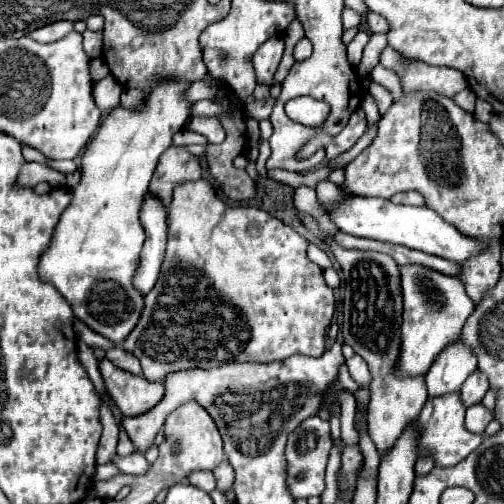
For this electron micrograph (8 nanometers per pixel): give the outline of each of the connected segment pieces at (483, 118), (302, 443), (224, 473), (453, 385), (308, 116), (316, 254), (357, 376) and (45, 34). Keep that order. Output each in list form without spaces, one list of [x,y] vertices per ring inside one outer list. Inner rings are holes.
[[[476,100],[476,112],[474,116],[480,120],[480,122],[488,122],[490,116],[492,116],[492,106],[486,104],[484,100]]]
[[[318,416],[306,418],[290,436],[286,442],[286,484],[294,498],[310,498],[320,496],[324,492],[324,470],[328,462],[328,452],[332,448],[332,436],[330,436],[330,424],[326,420],[320,420]],[[304,472],[306,478],[298,480],[296,476]]]
[[[222,460],[222,462],[214,468],[214,476],[216,476],[218,488],[220,488],[222,492],[224,492],[226,488],[230,488],[232,482],[234,482],[234,472],[232,472],[230,462],[228,462],[228,460]]]
[[[462,340],[452,344],[452,348],[446,348],[440,354],[440,360],[428,370],[426,386],[428,386],[428,396],[438,398],[444,394],[460,392],[462,384],[466,378],[476,370],[476,356],[464,348]]]
[[[308,96],[294,98],[286,104],[286,114],[294,122],[300,122],[300,124],[306,124],[306,126],[320,126],[326,120],[328,110],[330,108],[328,108],[326,102],[320,102],[320,100],[308,98]]]
[[[309,243],[308,245],[307,256],[310,261],[318,264],[320,268],[328,268],[328,266],[332,266],[332,264],[330,264],[330,258],[328,258],[328,254],[326,254],[313,243]]]
[[[354,354],[350,360],[346,360],[346,364],[348,364],[348,370],[350,370],[352,380],[354,380],[358,386],[370,386],[372,374],[370,374],[370,370],[368,370],[368,364],[366,364],[358,354]]]
[[[56,22],[56,24],[48,24],[44,28],[38,28],[30,36],[36,42],[56,42],[56,40],[64,38],[70,30],[72,30],[72,22]]]

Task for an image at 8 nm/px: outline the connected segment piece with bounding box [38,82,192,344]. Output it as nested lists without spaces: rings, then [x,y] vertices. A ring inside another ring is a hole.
[[[162,82],[150,90],[150,100],[144,110],[132,112],[118,106],[112,114],[104,118],[96,138],[88,144],[82,156],[82,180],[72,190],[72,202],[62,212],[52,240],[44,254],[40,256],[38,274],[42,282],[52,284],[62,298],[72,306],[76,318],[84,322],[94,332],[102,334],[104,338],[120,344],[124,336],[132,332],[136,320],[140,318],[142,310],[142,296],[132,288],[132,276],[136,264],[140,260],[140,250],[144,244],[144,228],[140,224],[140,208],[144,202],[144,192],[148,192],[148,184],[154,176],[156,162],[164,150],[172,144],[172,134],[182,130],[186,118],[190,118],[190,102],[184,100],[184,90],[188,86],[178,86],[178,82]]]

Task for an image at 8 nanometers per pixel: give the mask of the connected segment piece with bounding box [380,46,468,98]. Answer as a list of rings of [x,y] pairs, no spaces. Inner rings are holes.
[[[386,46],[380,54],[380,64],[400,78],[402,92],[414,94],[414,92],[440,92],[442,96],[454,98],[458,92],[462,92],[468,84],[464,80],[464,74],[456,68],[448,66],[430,66],[426,62],[408,60],[400,56],[396,50]]]

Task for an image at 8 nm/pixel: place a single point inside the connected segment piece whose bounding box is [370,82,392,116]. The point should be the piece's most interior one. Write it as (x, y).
(381, 96)

